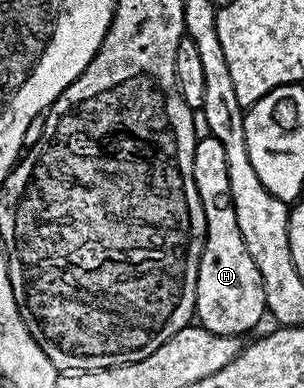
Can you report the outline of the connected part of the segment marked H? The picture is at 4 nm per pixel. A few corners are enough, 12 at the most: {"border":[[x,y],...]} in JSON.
{"border":[[194,148],[206,216],[195,317],[244,336],[265,317],[258,264],[246,252],[226,152]]}

